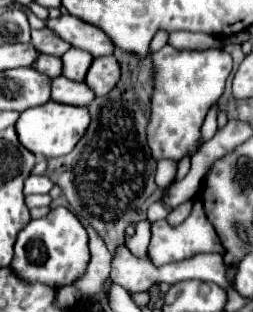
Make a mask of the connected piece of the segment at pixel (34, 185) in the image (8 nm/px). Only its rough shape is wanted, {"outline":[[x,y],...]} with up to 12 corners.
{"outline":[[44,175],[24,181],[24,195],[50,193],[52,183]]}

